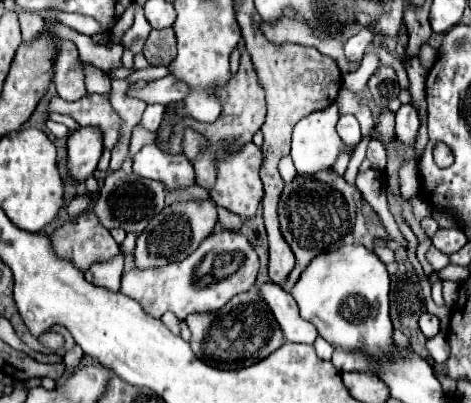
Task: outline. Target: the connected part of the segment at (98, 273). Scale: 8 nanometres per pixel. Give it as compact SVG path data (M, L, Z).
M119 254L105 264L93 264L93 268L85 272L85 278L95 286L103 286L117 292L121 274L123 274L123 256Z

